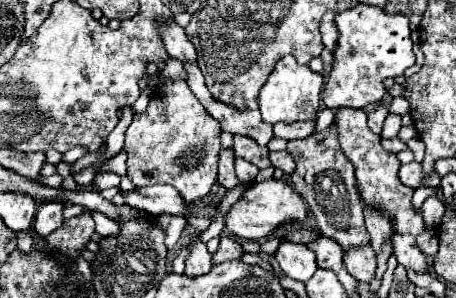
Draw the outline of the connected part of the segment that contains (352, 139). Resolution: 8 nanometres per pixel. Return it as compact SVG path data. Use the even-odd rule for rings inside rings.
M340 108L336 118L334 118L336 126L338 126L338 134L340 134L340 146L346 154L346 158L354 164L356 170L356 180L358 180L358 190L360 196L366 204L374 206L374 208L384 208L390 212L390 220L396 222L396 232L402 234L420 234L424 232L424 220L422 220L422 212L412 208L412 188L404 186L398 178L398 168L400 168L400 160L396 158L396 154L386 152L380 144L380 136L376 136L374 132L370 132L368 124L366 124L366 114L364 110L356 110L356 108Z

